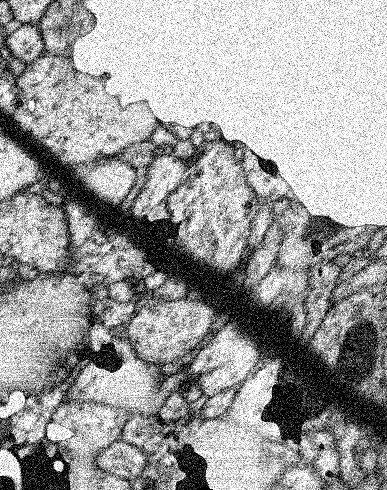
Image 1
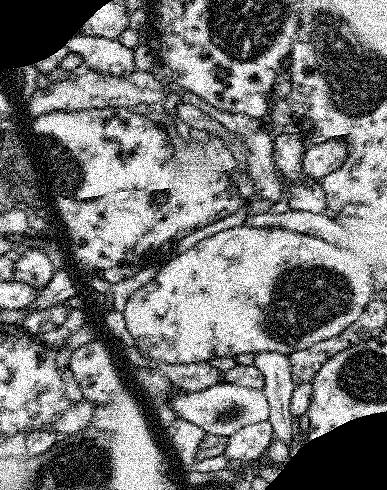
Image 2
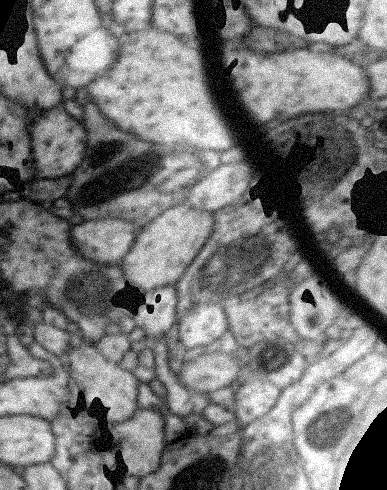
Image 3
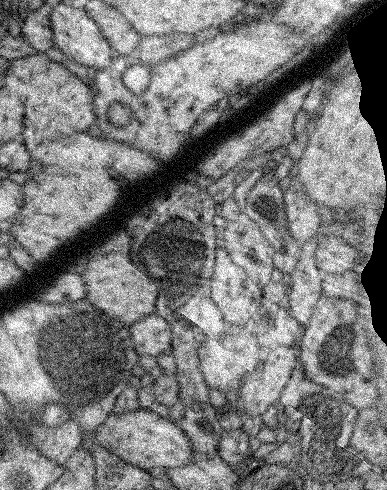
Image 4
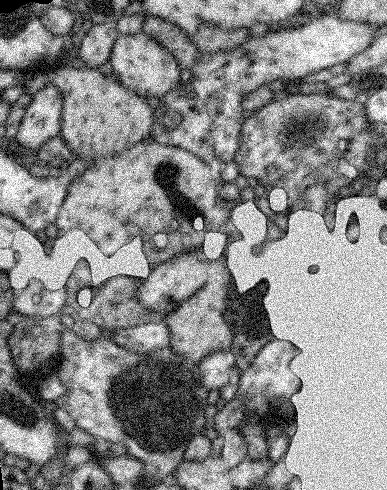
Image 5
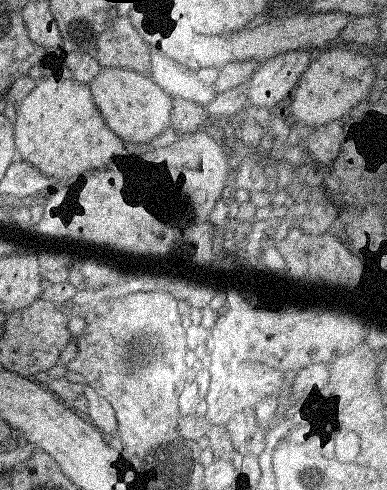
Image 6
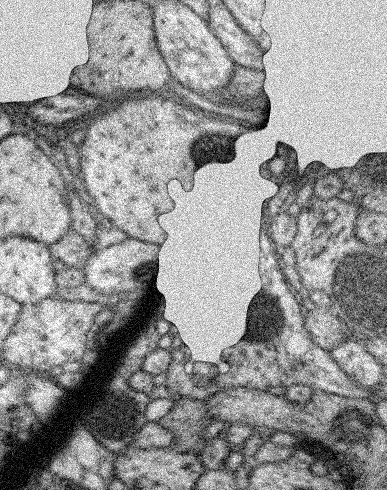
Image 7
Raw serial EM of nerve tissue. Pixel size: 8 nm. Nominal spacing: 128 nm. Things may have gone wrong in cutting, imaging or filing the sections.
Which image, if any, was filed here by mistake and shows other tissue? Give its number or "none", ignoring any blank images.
2

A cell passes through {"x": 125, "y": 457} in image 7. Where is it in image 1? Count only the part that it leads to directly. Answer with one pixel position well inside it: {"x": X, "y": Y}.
{"x": 84, "y": 429}

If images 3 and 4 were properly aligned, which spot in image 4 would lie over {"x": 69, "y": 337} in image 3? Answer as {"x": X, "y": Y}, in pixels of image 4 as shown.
{"x": 83, "y": 420}

